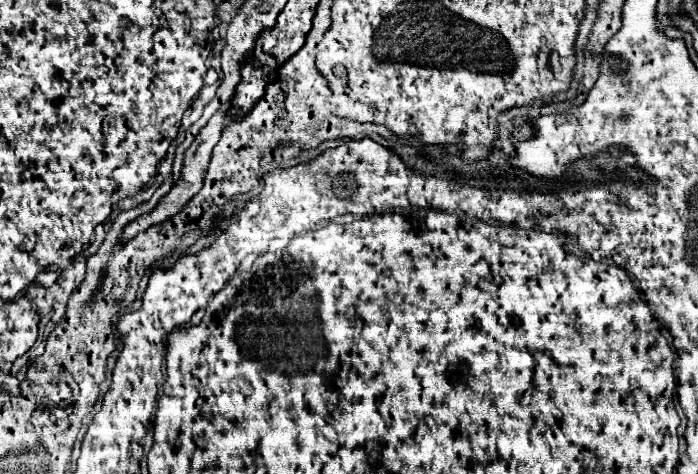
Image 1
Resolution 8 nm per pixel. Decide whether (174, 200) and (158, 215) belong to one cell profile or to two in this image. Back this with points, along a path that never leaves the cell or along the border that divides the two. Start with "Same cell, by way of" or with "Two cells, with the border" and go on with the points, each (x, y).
Same cell, by way of (163, 205)

